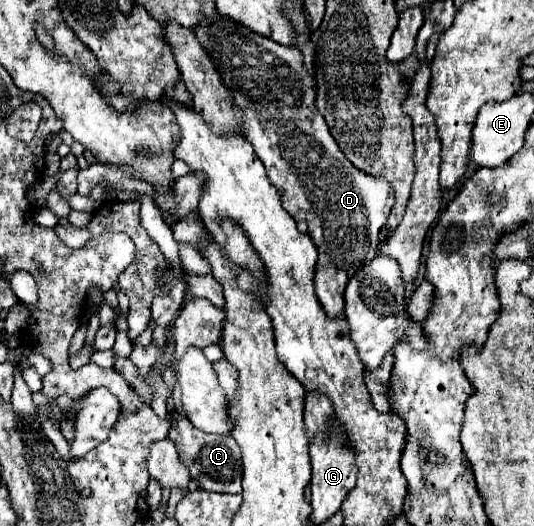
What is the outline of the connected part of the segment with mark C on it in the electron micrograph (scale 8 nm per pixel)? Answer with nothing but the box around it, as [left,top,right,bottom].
[169,417,241,493]

